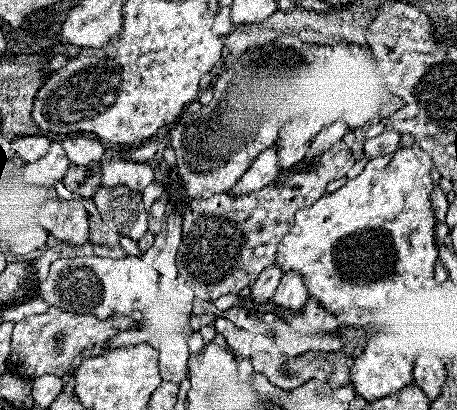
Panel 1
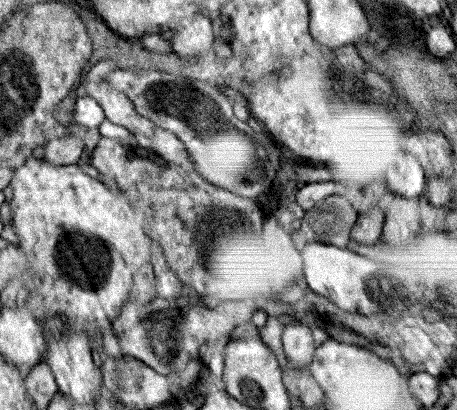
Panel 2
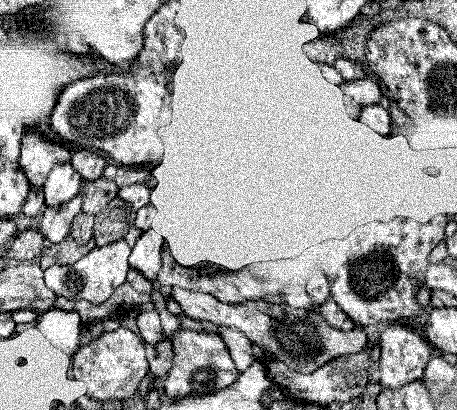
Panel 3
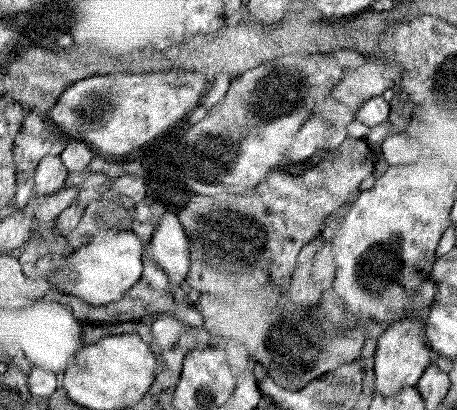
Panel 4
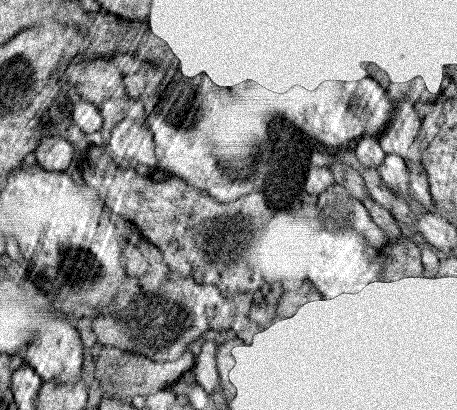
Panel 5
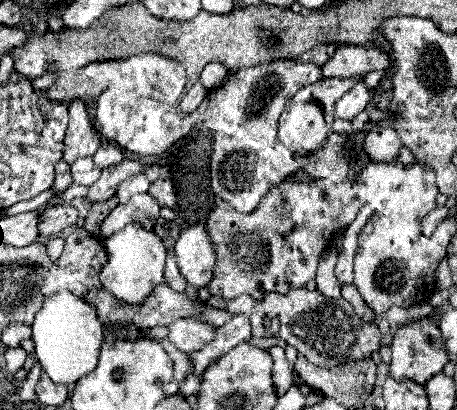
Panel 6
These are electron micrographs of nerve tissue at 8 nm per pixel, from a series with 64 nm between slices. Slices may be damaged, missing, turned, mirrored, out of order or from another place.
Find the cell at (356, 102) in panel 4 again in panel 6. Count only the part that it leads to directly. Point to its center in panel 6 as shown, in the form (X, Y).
(350, 63)

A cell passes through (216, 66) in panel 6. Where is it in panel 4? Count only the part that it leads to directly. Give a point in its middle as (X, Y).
(220, 88)

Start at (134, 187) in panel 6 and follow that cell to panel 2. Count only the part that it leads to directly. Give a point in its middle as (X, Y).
(364, 195)

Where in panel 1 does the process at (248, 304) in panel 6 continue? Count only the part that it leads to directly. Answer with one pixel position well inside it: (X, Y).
(288, 363)

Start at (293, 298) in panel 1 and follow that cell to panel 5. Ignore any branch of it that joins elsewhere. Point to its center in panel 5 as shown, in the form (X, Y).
(135, 266)

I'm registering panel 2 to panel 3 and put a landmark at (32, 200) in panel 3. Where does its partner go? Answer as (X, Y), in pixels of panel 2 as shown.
(435, 185)

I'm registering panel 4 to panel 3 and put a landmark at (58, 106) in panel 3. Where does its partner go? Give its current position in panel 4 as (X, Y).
(56, 105)

